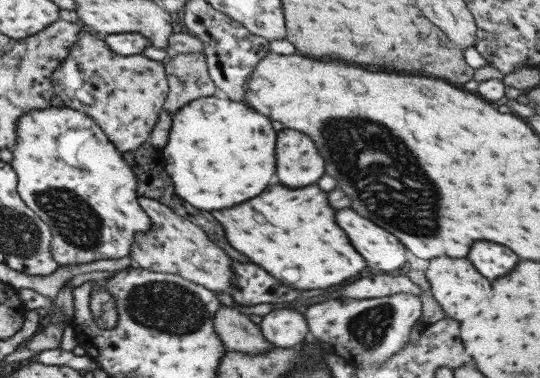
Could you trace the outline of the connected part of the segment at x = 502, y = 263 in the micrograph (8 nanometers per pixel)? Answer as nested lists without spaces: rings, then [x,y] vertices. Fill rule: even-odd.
[[[475,242],[467,258],[489,280],[495,280],[511,272],[519,262],[517,254],[513,254],[509,248],[499,246],[495,242]]]

